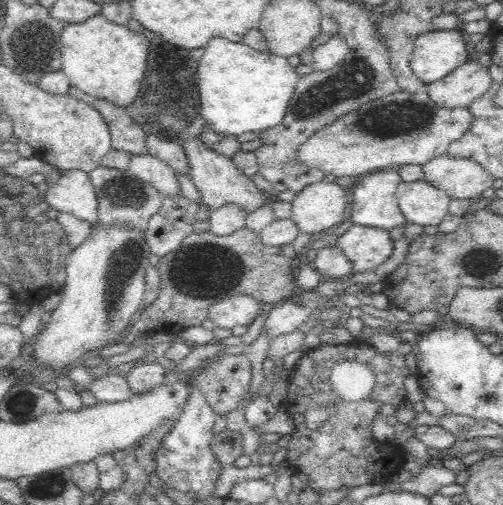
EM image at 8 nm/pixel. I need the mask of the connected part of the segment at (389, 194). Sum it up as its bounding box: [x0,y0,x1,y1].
[348,169,405,232]

